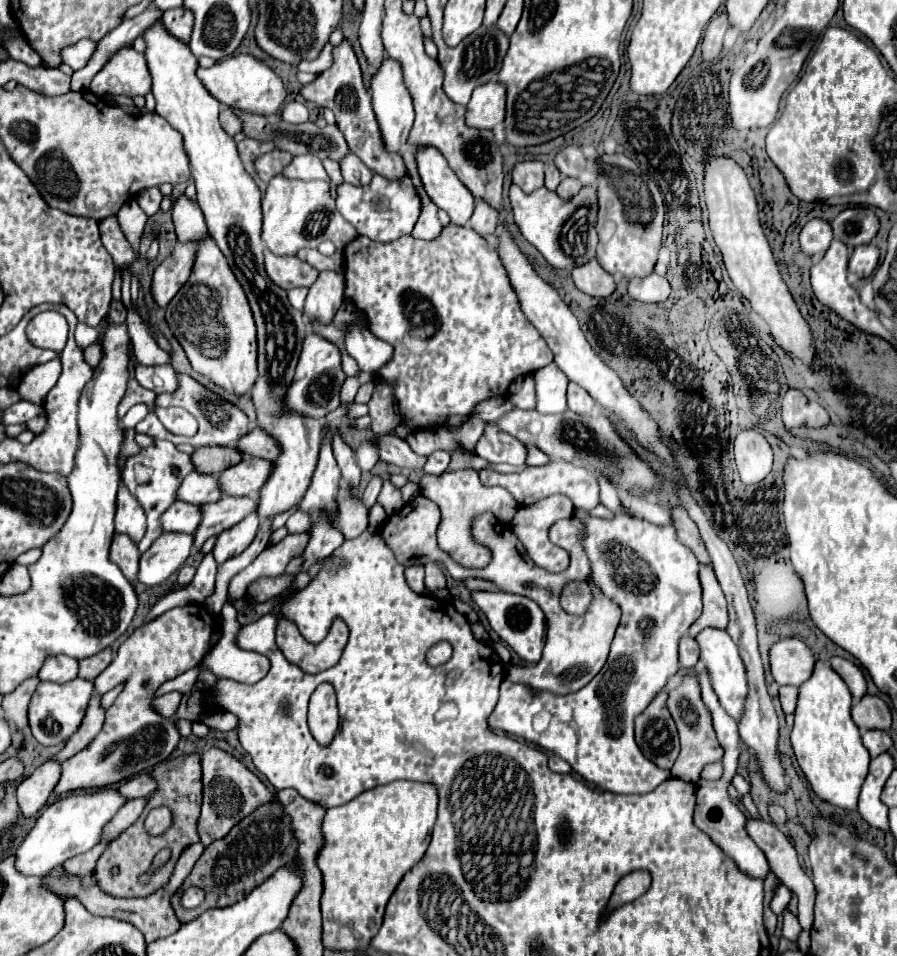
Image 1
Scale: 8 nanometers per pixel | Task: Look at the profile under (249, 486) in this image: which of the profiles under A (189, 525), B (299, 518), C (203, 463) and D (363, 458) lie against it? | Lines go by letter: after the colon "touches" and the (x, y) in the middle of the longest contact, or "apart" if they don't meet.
A: apart
B: apart
C: touches (230, 467)
D: apart

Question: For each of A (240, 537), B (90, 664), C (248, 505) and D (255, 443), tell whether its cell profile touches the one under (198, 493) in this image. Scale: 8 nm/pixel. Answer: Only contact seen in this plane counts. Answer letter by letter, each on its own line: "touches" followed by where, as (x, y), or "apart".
A: apart
B: apart
C: touches (212, 501)
D: apart

